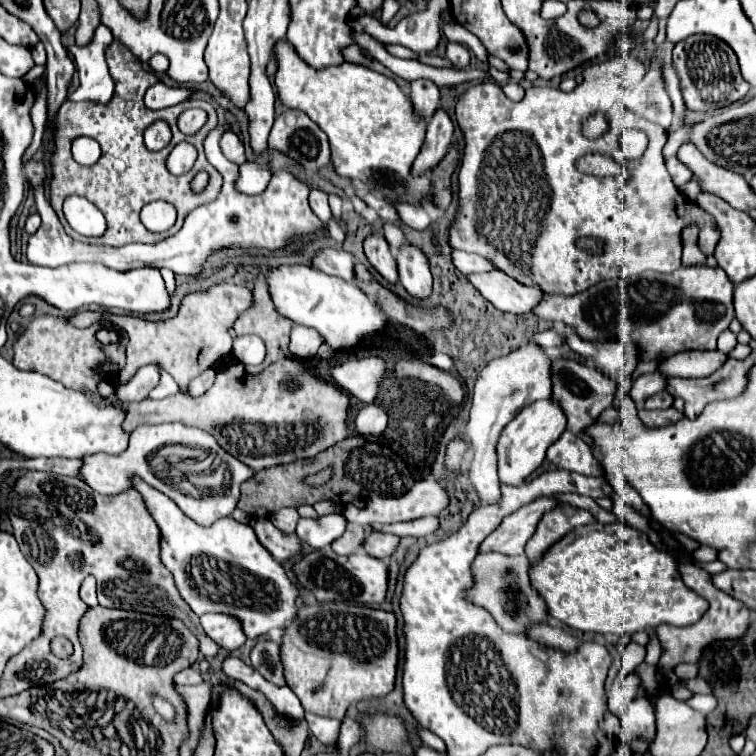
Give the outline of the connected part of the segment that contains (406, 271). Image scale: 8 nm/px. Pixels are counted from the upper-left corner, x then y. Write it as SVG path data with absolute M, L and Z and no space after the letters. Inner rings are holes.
M405 244L397 252L397 268L399 282L407 294L417 302L425 302L431 296L431 272L423 252L417 246Z

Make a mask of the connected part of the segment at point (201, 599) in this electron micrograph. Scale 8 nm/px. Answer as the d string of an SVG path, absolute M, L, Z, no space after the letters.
M139 477L133 478L133 488L142 495L151 518L155 518L161 530L161 562L173 574L175 586L191 610L197 616L205 614L199 622L215 644L231 654L241 648L247 638L263 636L271 628L283 628L293 620L297 612L297 586L289 582L281 564L259 544L249 524L241 524L229 516L211 526L199 526L167 496L147 486Z

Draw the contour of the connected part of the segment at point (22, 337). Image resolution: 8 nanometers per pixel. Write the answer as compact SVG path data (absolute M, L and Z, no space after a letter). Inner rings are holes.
M37 316L31 320L31 324L19 334L17 342L13 344L15 358L13 364L19 370L35 370L51 376L53 380L59 380L67 388L85 392L85 388L97 392L99 374L95 368L99 364L111 366L111 370L121 370L125 366L125 352L119 352L115 344L103 346L95 334L101 324L93 324L85 330L73 328L67 324L65 318L53 318L53 316Z

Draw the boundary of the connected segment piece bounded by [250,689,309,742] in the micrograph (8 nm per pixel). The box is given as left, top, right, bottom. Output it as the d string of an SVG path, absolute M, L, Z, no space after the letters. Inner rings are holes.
M251 689L250 699L256 705L259 712L261 712L271 734L275 734L275 738L279 742L307 742L309 726L307 726L305 719L302 722L295 722L291 718L279 714L260 691Z

